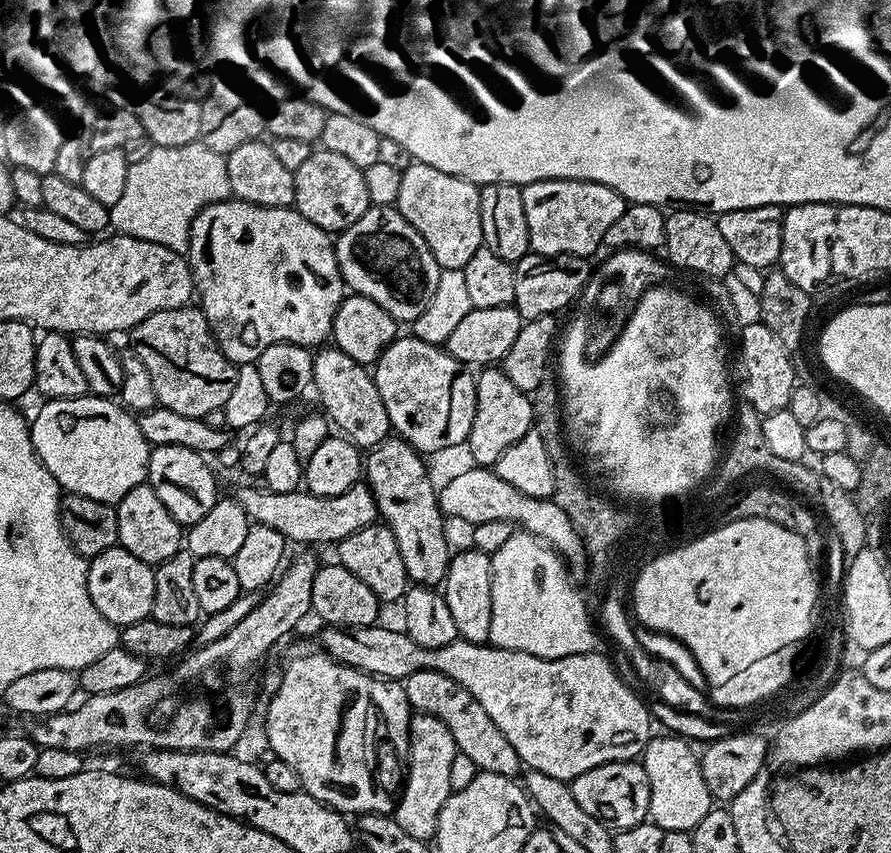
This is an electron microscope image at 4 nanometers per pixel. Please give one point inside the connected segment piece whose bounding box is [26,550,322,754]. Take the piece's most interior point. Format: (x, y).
(205, 704)

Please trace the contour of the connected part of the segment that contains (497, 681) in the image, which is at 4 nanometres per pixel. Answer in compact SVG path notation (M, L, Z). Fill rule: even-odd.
M328 626L323 629L325 632L320 636L319 647L339 664L385 680L403 682L410 674L422 670L434 670L446 674L446 678L454 678L454 682L461 684L480 703L482 710L490 714L494 726L506 734L506 742L514 746L521 761L533 772L550 774L550 778L571 782L591 768L619 760L636 760L654 735L654 720L649 705L644 705L624 685L623 678L612 669L603 651L570 654L566 658L547 660L518 650L497 648L491 643L475 644L459 638L446 646L427 648L418 646L418 642L414 642L414 638L410 638L403 630L395 632L392 628L380 627Z

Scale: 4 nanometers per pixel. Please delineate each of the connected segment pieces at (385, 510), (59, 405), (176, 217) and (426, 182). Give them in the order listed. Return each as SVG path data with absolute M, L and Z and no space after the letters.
M389 438L367 453L366 483L376 499L379 519L387 524L398 542L409 581L416 586L440 586L448 573L450 559L448 536L444 533L446 517L440 510L437 485L432 485L424 460L411 444Z
M89 394L69 400L48 400L41 406L40 413L31 417L30 431L38 458L65 493L98 498L98 502L115 506L121 498L130 494L130 490L134 490L134 486L148 479L149 442L142 434L139 419L115 399Z
M199 142L186 146L152 146L144 154L141 160L133 159L129 163L126 187L110 210L111 227L119 235L158 242L158 246L187 253L193 218L206 206L232 196L230 173L226 171L228 158Z
M413 162L402 172L402 186L394 207L422 234L441 269L464 269L466 262L474 258L474 250L483 245L480 188L460 176L442 174L434 166Z

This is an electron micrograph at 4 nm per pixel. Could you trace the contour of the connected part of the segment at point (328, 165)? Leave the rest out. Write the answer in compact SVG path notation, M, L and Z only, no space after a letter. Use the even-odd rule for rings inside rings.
M313 150L310 158L306 158L303 166L298 166L294 173L294 194L296 195L295 209L314 226L318 226L323 232L339 234L344 229L354 226L362 214L370 207L366 194L366 178L364 170L354 166L346 158L339 154L330 154L323 150Z

